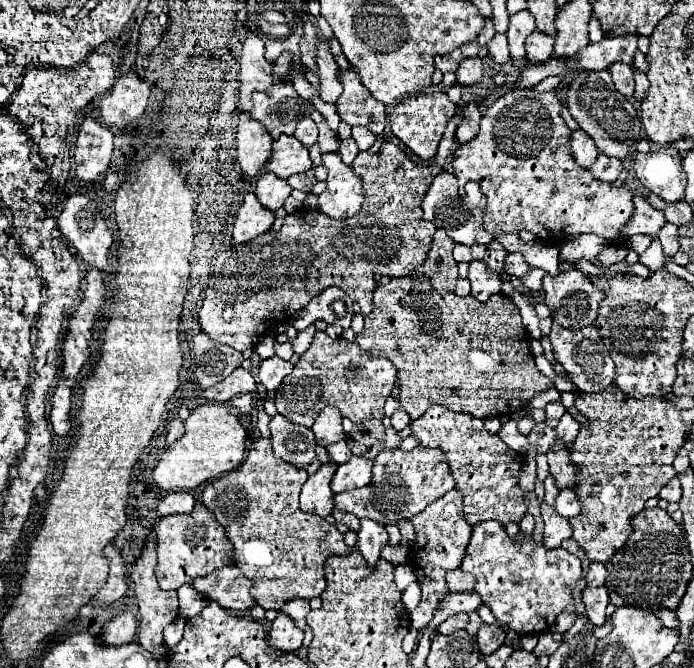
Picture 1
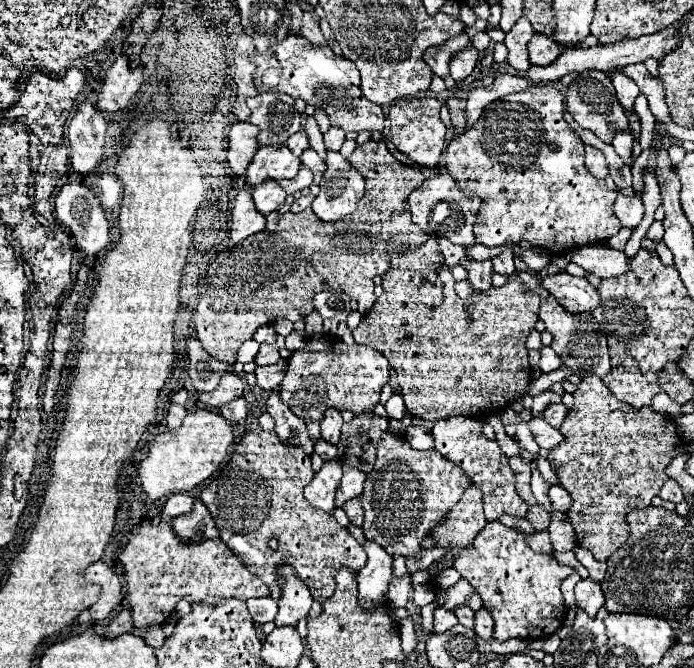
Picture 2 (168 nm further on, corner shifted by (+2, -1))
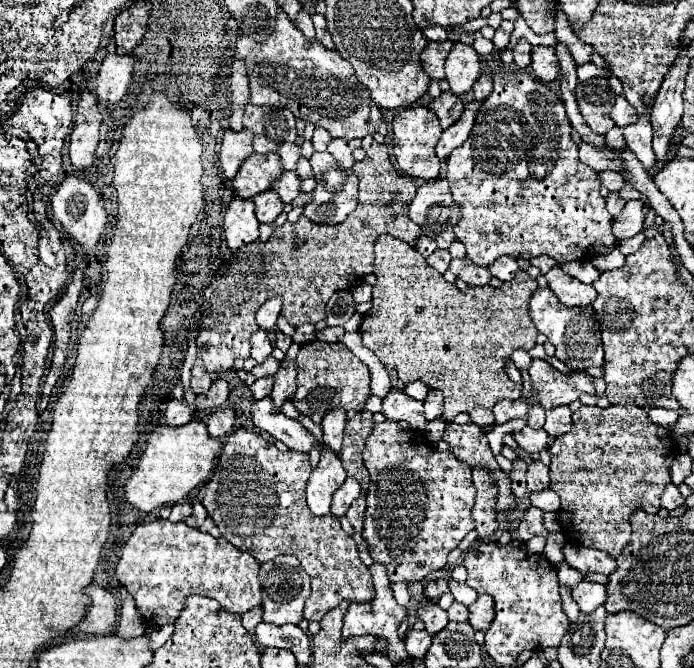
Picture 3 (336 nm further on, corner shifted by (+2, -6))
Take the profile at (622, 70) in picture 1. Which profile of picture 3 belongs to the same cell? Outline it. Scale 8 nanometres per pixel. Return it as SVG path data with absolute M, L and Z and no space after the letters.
M617 96L613 110L611 110L611 118L615 120L617 126L627 126L637 120L637 112L635 112L635 108L631 108L631 104L627 104L627 100L623 96Z

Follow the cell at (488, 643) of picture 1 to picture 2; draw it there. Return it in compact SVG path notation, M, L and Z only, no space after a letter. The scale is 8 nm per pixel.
M481 607L475 613L475 633L487 641L493 639L493 617L487 611L487 607Z

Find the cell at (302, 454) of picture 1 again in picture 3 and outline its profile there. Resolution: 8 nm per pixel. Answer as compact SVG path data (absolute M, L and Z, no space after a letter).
M281 362L271 392L271 402L275 404L275 412L281 412L281 406L293 396L293 392L295 392L295 362Z

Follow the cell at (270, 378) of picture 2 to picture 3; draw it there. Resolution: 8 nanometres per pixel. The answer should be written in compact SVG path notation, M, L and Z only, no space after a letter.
M263 376L263 378L255 380L255 382L251 384L253 398L255 398L255 400L261 400L261 398L269 396L269 394L271 394L271 388L273 388L273 382L275 382L273 376Z

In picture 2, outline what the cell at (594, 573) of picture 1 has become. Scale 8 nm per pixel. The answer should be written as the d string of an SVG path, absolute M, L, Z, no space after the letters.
M579 545L573 549L573 553L575 553L577 561L589 571L589 577L591 577L593 581L603 581L605 571L607 571L607 563L605 563L605 561L597 561L587 549L583 549L583 547L579 547Z

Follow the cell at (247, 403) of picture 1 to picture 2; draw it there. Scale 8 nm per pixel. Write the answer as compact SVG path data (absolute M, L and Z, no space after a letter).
M239 397L239 399L233 399L233 401L227 403L227 405L221 405L217 411L219 411L229 423L239 423L239 421L243 421L245 415L247 415L247 403L245 403L243 397Z

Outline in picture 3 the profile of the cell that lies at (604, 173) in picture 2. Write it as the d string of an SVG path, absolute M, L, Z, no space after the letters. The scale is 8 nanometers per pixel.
M599 172L599 180L611 192L619 192L621 186L623 186L623 182L625 182L619 172Z

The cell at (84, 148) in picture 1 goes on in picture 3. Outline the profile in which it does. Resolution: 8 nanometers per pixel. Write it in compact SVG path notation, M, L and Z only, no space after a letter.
M83 92L75 112L75 124L69 138L69 158L75 170L85 170L93 164L95 148L99 144L101 112L91 92Z

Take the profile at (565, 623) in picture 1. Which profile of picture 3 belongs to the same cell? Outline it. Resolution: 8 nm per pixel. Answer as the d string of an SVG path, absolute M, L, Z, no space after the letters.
M565 562L557 564L557 572L559 572L559 582L561 582L563 586L567 586L569 590L573 590L573 588L575 588L575 584L579 584L579 580L583 578L583 574L581 574L581 572L577 572L577 570L569 568Z

